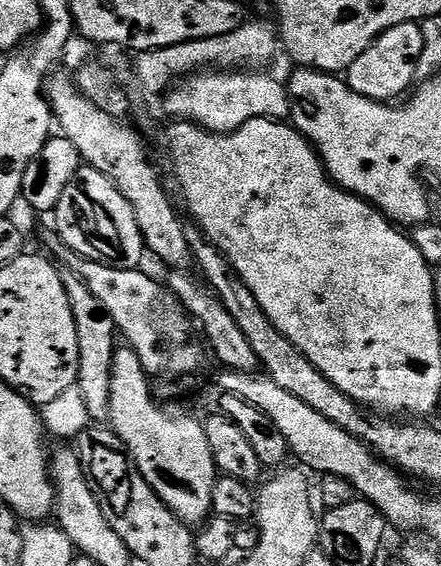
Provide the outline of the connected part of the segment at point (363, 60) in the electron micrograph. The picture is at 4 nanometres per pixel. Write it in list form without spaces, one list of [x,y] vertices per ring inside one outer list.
[[[418,23],[393,26],[377,37],[365,50],[365,54],[361,54],[361,58],[357,58],[357,62],[353,62],[353,66],[347,68],[345,73],[347,85],[357,94],[370,100],[398,101],[404,95],[402,92],[416,83],[421,50],[422,30]]]

